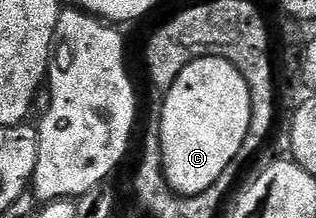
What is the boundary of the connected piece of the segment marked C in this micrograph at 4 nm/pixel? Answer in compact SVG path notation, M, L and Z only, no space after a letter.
M199 58L194 60L174 80L172 87L163 95L164 107L160 110L160 154L164 178L168 181L168 189L185 198L198 192L206 192L222 172L228 170L230 160L238 156L242 148L242 140L246 140L246 132L252 119L252 101L250 88L246 88L246 80L234 64L221 58Z

